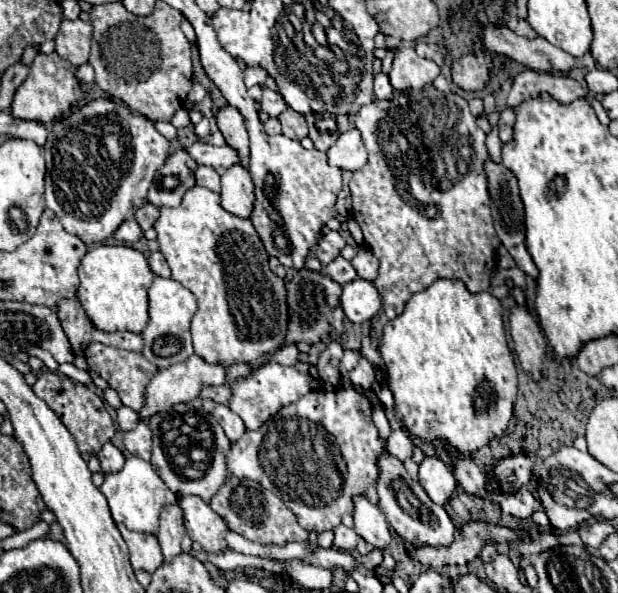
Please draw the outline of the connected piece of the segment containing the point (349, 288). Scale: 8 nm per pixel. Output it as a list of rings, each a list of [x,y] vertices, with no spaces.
[[[356,278],[354,282],[348,282],[342,288],[340,304],[342,304],[346,318],[354,324],[362,324],[362,322],[372,320],[372,316],[376,316],[382,306],[376,286],[368,280],[362,280],[362,278]]]

